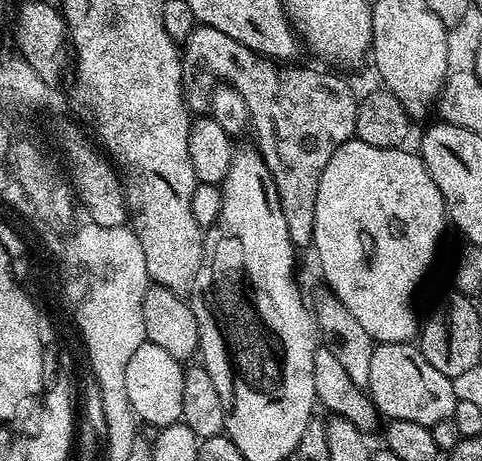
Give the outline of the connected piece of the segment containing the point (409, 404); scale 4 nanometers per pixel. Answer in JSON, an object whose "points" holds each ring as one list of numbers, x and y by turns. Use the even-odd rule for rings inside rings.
{"points":[[377,343,370,354,370,378,366,391,381,417,388,420,405,420,429,426,451,420,458,399,452,384,455,384,453,377,434,370,415,343]]}

